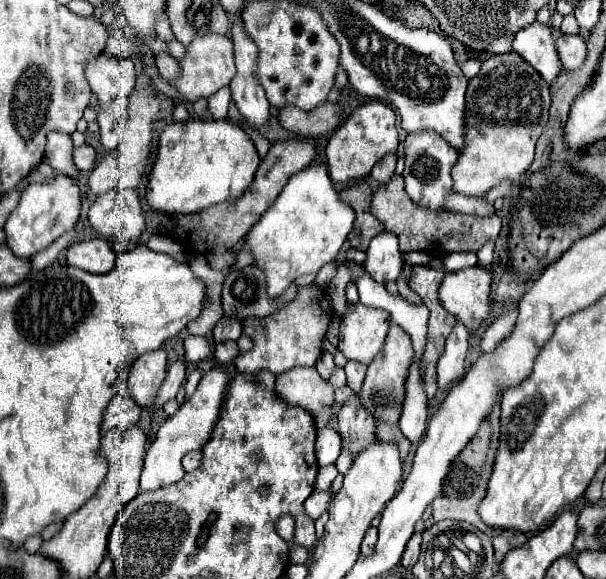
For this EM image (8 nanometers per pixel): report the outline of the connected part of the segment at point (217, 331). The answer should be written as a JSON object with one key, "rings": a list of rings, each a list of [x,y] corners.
{"rings":[[[222,317],[212,331],[212,341],[222,343],[228,339],[240,339],[240,335],[242,335],[242,323],[238,319]]]}

